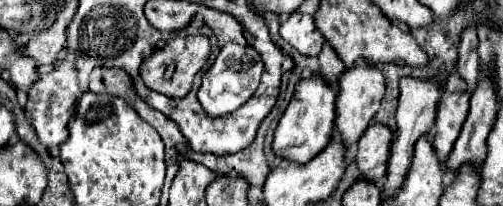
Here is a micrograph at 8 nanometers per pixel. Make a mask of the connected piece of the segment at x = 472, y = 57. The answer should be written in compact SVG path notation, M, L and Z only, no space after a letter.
M469 23L465 27L465 31L461 33L457 73L467 81L469 91L473 91L477 87L477 79L479 79L479 53L477 53L477 31L475 31L473 23Z

